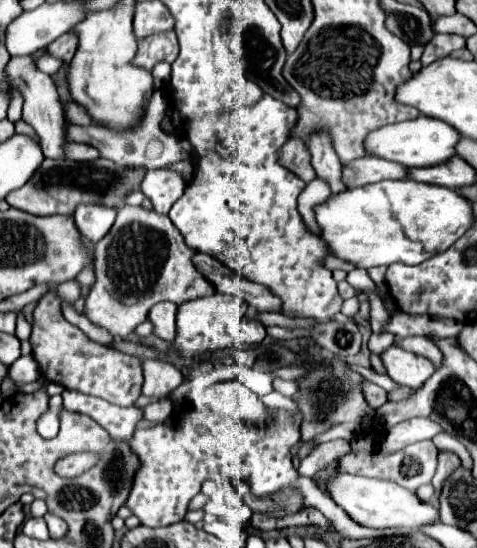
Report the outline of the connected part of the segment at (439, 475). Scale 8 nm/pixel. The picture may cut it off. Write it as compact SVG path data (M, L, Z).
M441 450L441 452L439 452L439 466L437 466L437 472L435 472L435 476L433 476L435 496L433 496L431 504L437 506L437 494L439 494L439 490L441 490L443 480L445 480L445 478L447 478L459 464L461 464L461 460L459 460L453 452L447 452L447 450Z

